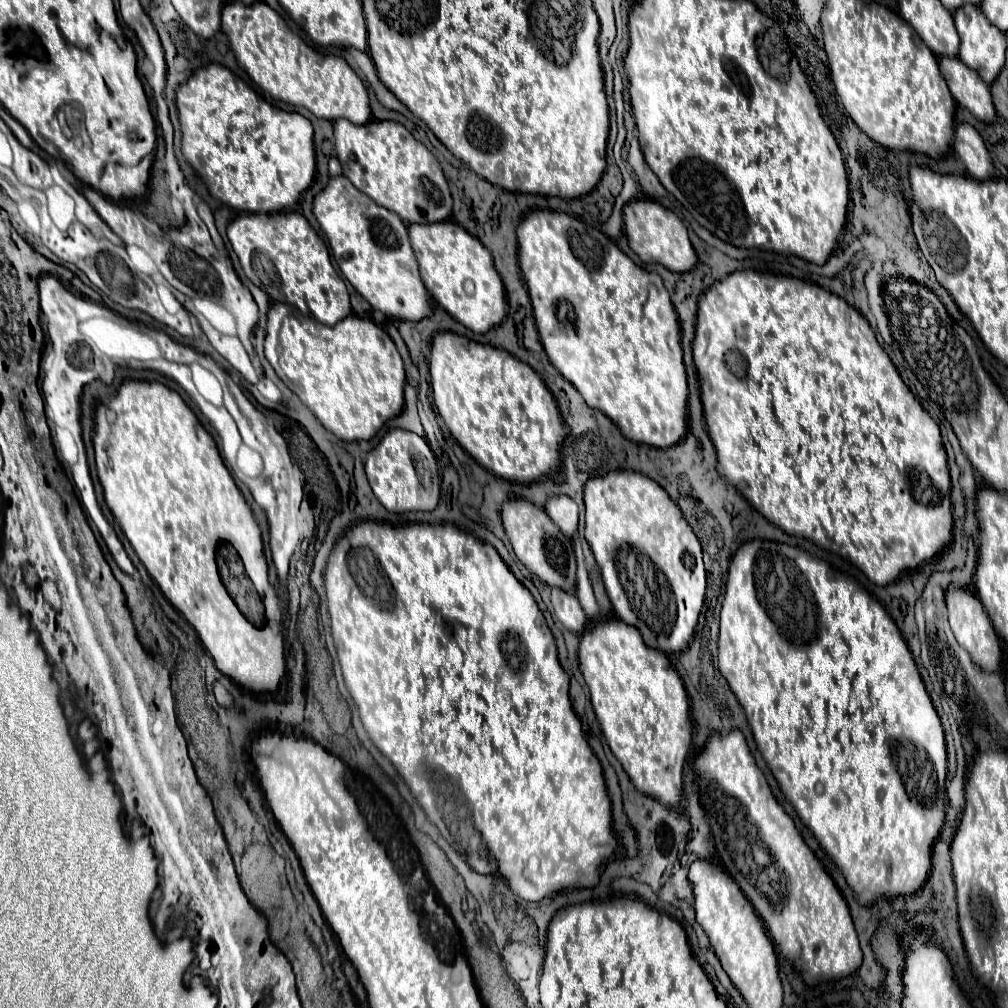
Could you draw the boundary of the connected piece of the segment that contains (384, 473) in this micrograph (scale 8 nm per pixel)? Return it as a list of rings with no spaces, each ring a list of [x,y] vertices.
[[[391,429],[365,457],[365,473],[379,503],[393,513],[433,511],[439,503],[439,467],[423,437],[405,429]]]

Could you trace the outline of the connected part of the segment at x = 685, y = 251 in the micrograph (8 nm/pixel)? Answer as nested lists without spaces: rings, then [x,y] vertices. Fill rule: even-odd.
[[[637,199],[623,207],[623,227],[629,239],[629,247],[645,261],[659,263],[675,273],[685,273],[697,263],[697,255],[691,247],[689,233],[677,215],[671,215],[663,205],[651,199]]]

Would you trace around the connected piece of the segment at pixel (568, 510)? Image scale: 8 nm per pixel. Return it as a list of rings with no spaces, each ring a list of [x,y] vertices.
[[[551,495],[545,505],[547,515],[555,521],[555,525],[567,535],[575,535],[579,521],[579,507],[567,495]]]

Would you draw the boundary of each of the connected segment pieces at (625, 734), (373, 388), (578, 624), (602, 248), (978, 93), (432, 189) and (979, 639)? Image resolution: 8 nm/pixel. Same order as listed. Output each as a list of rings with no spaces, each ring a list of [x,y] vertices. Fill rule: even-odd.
[[[607,619],[587,629],[581,635],[577,655],[611,753],[643,795],[677,807],[683,793],[683,765],[691,747],[693,721],[687,691],[671,661],[663,651],[647,647],[641,631],[619,619]]]
[[[271,303],[267,313],[265,357],[279,375],[279,379],[313,411],[317,421],[343,441],[371,439],[387,419],[401,413],[405,367],[391,337],[371,319],[357,315],[345,317],[341,323],[329,327],[297,311],[287,303]]]
[[[551,587],[551,603],[557,619],[563,623],[565,629],[569,629],[571,633],[581,633],[585,629],[587,615],[585,611],[581,611],[581,605],[577,603],[577,597],[573,593]]]
[[[535,209],[531,213],[525,215],[525,219],[519,223],[517,227],[517,237],[519,237],[519,269],[523,275],[523,285],[527,287],[531,305],[533,305],[533,315],[535,315],[535,323],[537,323],[537,331],[541,337],[541,343],[545,347],[547,357],[551,359],[551,363],[559,369],[559,373],[571,381],[577,391],[583,395],[583,399],[587,401],[587,405],[591,409],[599,409],[601,413],[605,413],[621,431],[627,439],[633,439],[637,443],[647,443],[653,447],[673,447],[675,443],[679,443],[687,431],[687,377],[685,377],[685,365],[683,365],[683,353],[681,353],[681,343],[679,343],[679,321],[677,321],[677,313],[671,305],[669,293],[665,291],[665,285],[661,281],[659,275],[649,273],[645,269],[641,269],[639,265],[635,265],[607,235],[603,235],[599,229],[585,225],[581,219],[567,215],[567,213],[557,213],[557,211],[549,211],[549,209]],[[561,303],[571,303],[573,311],[575,311],[575,321],[569,321],[567,317],[559,315],[559,305]]]
[[[939,57],[939,69],[959,105],[967,107],[981,121],[993,121],[997,117],[989,85],[973,69],[965,67],[961,59]]]
[[[337,119],[333,125],[335,125],[335,149],[337,159],[343,167],[343,175],[351,179],[351,183],[359,191],[369,195],[381,207],[397,213],[405,223],[437,223],[451,217],[451,193],[437,159],[401,123],[369,121],[365,125],[353,125],[347,119]]]
[[[949,587],[945,591],[945,601],[949,609],[949,623],[955,639],[959,645],[971,655],[971,659],[983,669],[983,671],[997,671],[999,661],[1001,661],[1001,639],[993,629],[993,623],[989,615],[985,613],[983,603],[969,591],[969,589],[959,589],[959,587]]]

